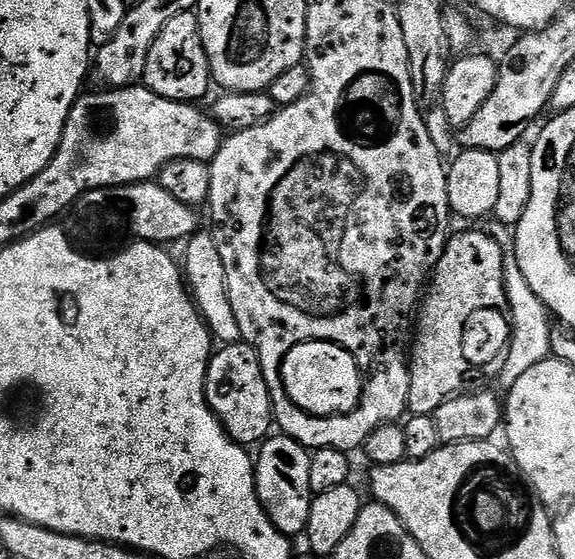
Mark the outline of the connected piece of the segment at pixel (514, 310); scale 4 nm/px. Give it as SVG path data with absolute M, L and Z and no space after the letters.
M491 219L486 222L485 229L489 235L494 237L502 249L502 271L505 277L506 299L508 305L508 318L511 321L510 345L500 362L499 383L502 390L508 391L517 383L518 378L547 359L551 352L551 337L553 329L549 327L550 314L544 304L540 301L532 287L521 273L520 262L517 261L515 236L512 228L497 220Z

